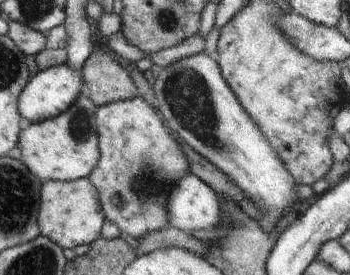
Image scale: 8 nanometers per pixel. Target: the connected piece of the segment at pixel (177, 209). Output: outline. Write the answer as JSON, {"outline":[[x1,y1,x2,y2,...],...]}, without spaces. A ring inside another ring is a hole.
{"outline":[[191,172,180,177,168,195,168,226,188,234,219,225,220,200,202,179]]}

